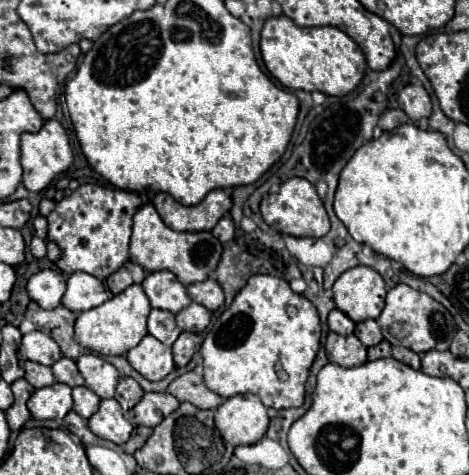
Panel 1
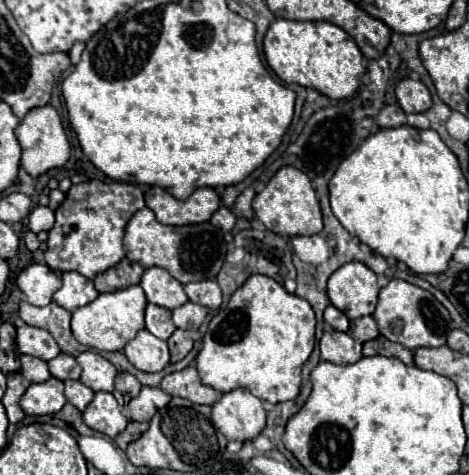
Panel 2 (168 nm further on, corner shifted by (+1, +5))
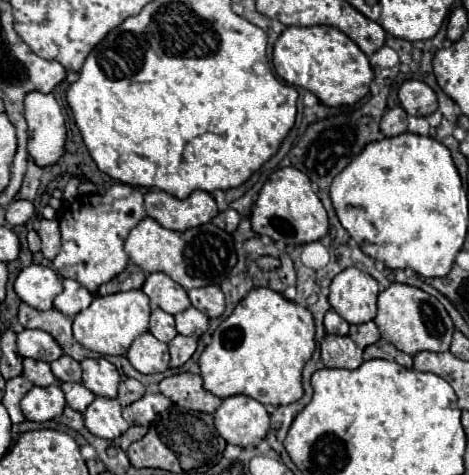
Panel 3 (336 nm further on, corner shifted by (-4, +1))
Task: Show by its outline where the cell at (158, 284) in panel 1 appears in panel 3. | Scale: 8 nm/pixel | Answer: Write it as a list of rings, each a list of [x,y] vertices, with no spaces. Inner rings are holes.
[[[151,273],[143,283],[143,293],[151,299],[151,305],[171,315],[177,315],[191,307],[187,291],[165,273]]]

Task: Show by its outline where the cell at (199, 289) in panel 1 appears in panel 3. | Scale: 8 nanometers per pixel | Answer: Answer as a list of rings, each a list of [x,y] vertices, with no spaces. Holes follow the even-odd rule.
[[[207,285],[201,289],[189,289],[189,299],[195,309],[207,317],[219,317],[225,311],[225,297],[217,285]]]

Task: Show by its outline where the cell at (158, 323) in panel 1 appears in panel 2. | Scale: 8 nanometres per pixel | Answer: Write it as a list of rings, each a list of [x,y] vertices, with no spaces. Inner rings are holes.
[[[148,305],[146,307],[146,329],[160,339],[168,339],[176,331],[176,325],[172,323],[172,315],[168,309],[160,305]]]

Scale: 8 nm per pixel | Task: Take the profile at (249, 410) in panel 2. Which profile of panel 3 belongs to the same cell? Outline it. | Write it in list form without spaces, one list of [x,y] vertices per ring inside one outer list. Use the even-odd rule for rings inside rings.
[[[233,395],[223,399],[215,411],[215,427],[231,445],[257,445],[269,431],[269,413],[265,405],[251,397]]]

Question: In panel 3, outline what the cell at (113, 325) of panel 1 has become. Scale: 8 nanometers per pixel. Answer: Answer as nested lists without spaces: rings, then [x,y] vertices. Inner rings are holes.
[[[141,289],[93,297],[93,303],[73,317],[73,337],[83,347],[101,355],[125,355],[133,339],[149,329],[149,299]]]

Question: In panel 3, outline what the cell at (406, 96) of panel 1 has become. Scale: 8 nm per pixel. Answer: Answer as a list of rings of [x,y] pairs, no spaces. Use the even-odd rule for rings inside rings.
[[[409,79],[401,85],[398,91],[400,104],[409,115],[427,117],[437,111],[437,95],[433,89],[417,79]]]

